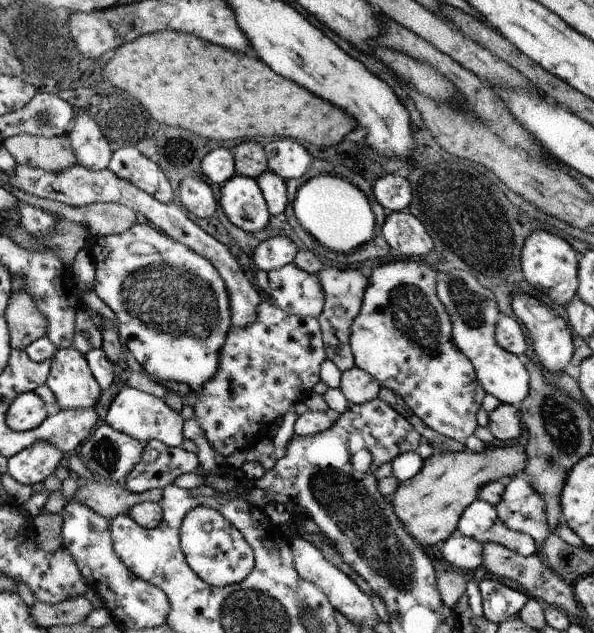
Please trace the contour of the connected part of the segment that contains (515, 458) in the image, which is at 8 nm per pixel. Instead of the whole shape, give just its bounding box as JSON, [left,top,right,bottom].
[389,443,527,550]

